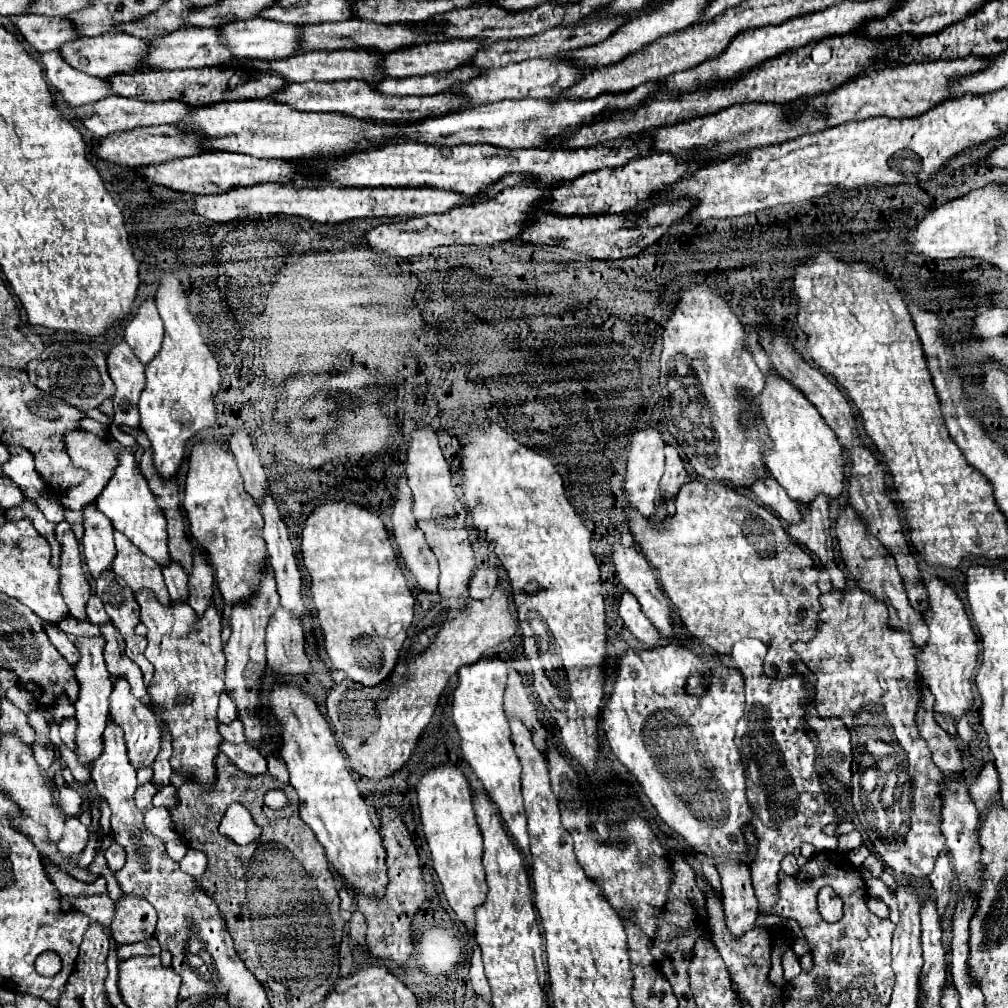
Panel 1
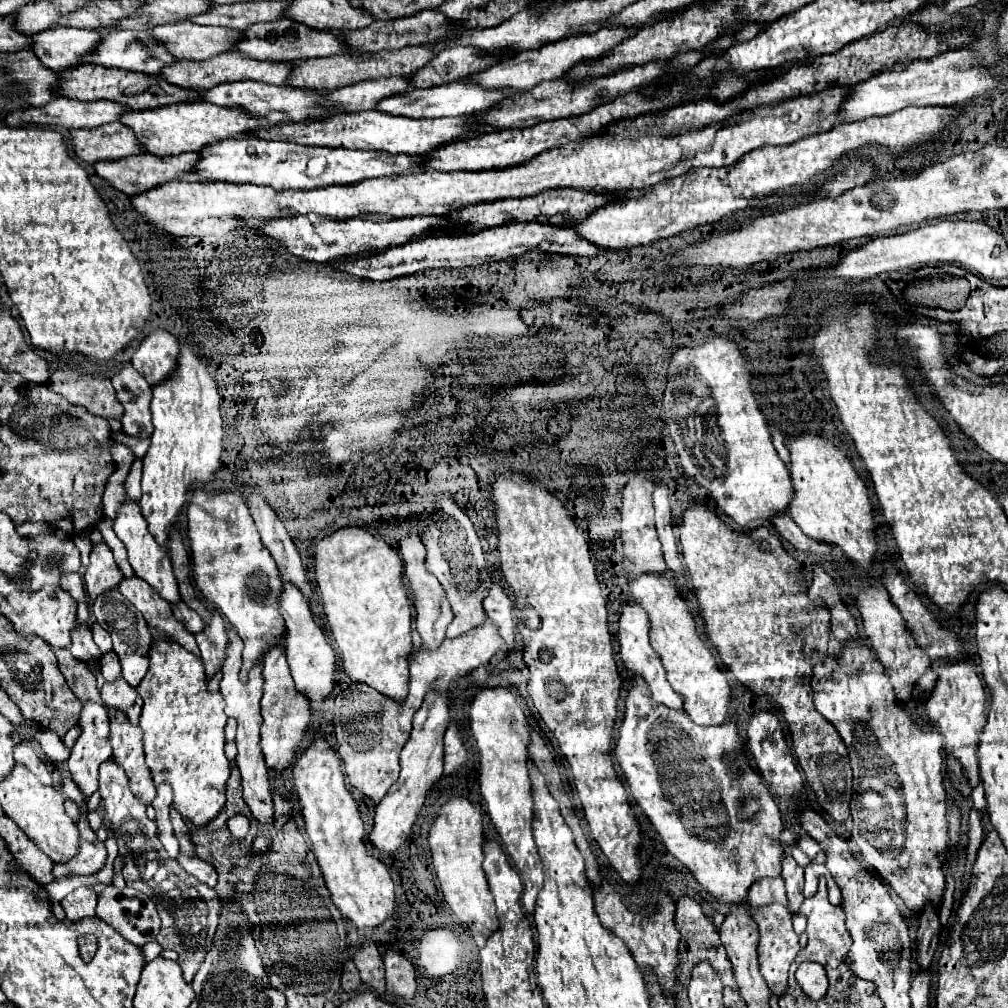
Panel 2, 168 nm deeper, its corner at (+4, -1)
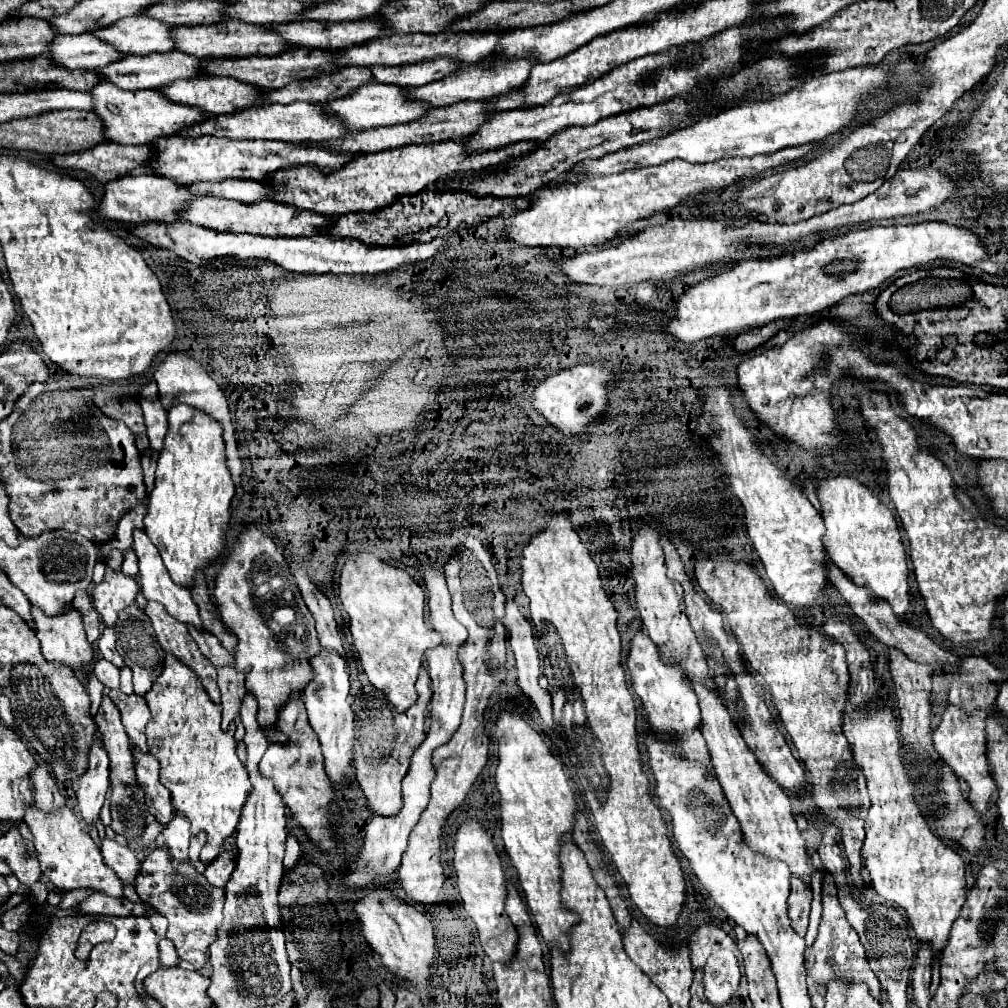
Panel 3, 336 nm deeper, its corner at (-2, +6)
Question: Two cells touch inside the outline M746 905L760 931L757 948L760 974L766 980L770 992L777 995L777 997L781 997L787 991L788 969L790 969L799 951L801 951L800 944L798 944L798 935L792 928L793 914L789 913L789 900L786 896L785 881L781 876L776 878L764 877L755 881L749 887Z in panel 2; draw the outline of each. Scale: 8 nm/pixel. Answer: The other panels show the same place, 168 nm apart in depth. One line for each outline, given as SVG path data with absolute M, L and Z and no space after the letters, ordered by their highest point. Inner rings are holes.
M781 876L776 878L764 877L755 881L749 887L746 905L752 909L760 909L770 905L780 905L784 908L789 908L785 881Z
M770 905L760 909L752 909L747 906L747 909L750 910L750 914L754 917L760 931L757 948L760 974L766 980L770 992L777 995L777 997L781 997L787 991L788 969L795 962L799 951L801 951L800 944L798 944L798 935L792 928L793 914L789 913L789 908L780 905Z

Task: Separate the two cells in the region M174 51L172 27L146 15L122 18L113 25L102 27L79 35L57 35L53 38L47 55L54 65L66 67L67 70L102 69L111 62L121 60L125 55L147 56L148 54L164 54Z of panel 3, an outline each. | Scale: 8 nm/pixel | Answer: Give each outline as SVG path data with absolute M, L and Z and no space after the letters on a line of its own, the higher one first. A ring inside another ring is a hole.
M146 15L122 18L91 34L110 43L120 54L147 56L174 51L172 27Z
M91 33L57 35L47 55L54 65L66 67L67 70L94 71L125 57L125 54L114 50L110 43L102 42Z

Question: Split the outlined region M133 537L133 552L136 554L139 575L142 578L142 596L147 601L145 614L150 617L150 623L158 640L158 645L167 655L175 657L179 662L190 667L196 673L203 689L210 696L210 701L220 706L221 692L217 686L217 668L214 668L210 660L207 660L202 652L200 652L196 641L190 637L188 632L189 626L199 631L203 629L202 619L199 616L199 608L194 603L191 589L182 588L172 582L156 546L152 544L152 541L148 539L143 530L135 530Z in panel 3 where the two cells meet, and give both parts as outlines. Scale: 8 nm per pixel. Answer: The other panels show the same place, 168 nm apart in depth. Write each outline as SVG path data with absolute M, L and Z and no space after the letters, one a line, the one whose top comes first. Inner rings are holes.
M135 530L133 532L134 545L133 552L136 554L139 567L139 575L142 578L142 596L146 601L157 602L162 605L164 610L170 614L175 620L179 620L183 625L192 626L196 630L202 631L203 623L199 616L199 608L191 595L191 589L182 588L172 582L170 574L164 567L164 562L160 556L156 546L148 539L143 530Z
M147 601L145 614L150 617L160 648L167 655L190 667L210 696L210 701L220 706L221 692L217 686L217 668L200 652L196 641L190 637L188 627L172 618L157 602Z

